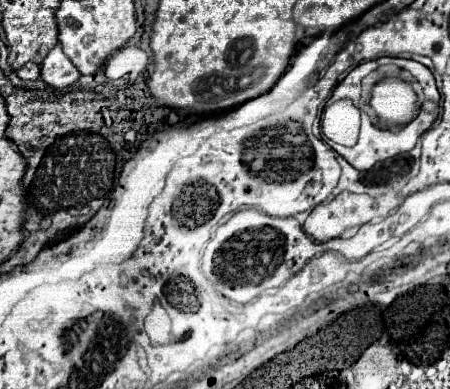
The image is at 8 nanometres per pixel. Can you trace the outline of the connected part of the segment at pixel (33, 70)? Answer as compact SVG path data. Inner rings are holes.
M27 62L27 64L23 64L19 70L17 70L17 76L21 78L21 80L37 80L39 78L39 64L35 64L35 62Z

